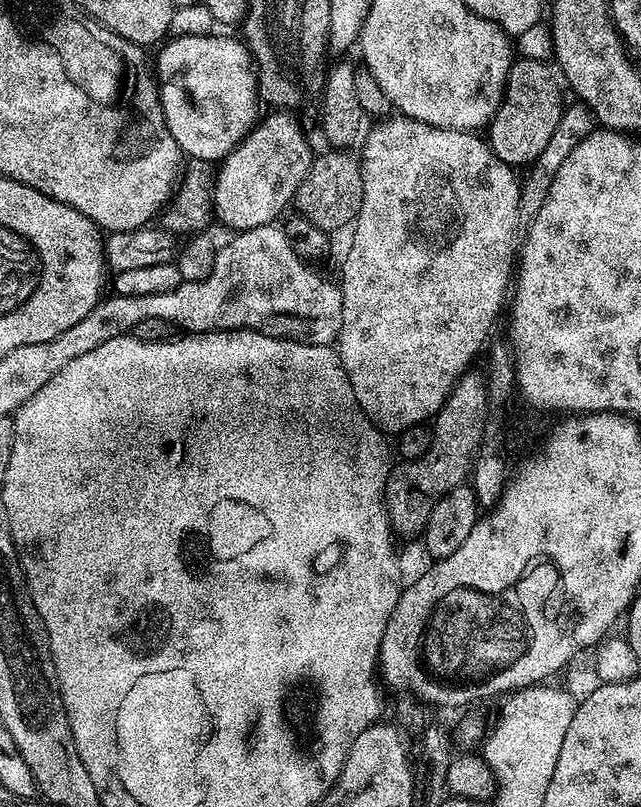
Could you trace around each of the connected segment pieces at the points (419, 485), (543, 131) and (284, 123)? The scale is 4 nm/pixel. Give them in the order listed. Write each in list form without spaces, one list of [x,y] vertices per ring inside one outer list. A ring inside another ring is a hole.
[[[469,370],[452,388],[452,393],[434,417],[430,428],[430,450],[426,450],[426,454],[422,454],[416,460],[397,463],[388,473],[384,506],[388,509],[390,528],[397,537],[419,537],[440,498],[471,477],[487,414],[485,378],[479,371]]]
[[[517,59],[513,63],[504,87],[504,100],[486,128],[486,139],[492,145],[492,153],[502,158],[502,162],[531,166],[553,137],[566,107],[566,99],[560,93],[561,81],[554,72],[553,76],[540,60]]]
[[[288,110],[269,112],[272,113],[268,117],[265,115],[241,144],[224,157],[214,176],[214,216],[233,233],[276,224],[280,211],[295,201],[298,186],[302,186],[302,178],[306,178],[314,159],[308,136],[303,126],[292,117],[293,113]]]

